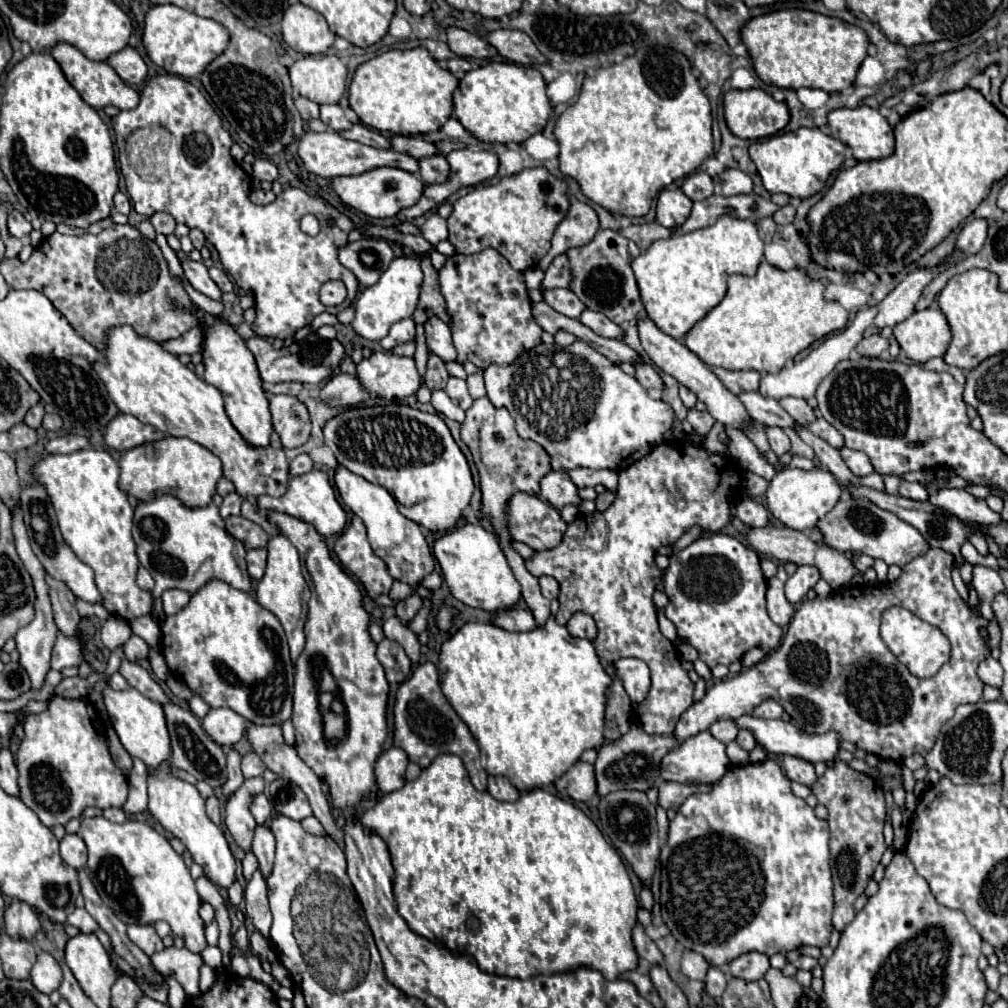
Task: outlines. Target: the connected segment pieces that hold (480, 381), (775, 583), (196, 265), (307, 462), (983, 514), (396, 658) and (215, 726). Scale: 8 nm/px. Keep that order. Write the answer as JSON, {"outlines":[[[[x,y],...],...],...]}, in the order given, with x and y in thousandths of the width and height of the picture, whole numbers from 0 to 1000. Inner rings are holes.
{"outlines":[[[[474,367],[472,371],[464,373],[464,377],[462,377],[462,379],[464,379],[464,387],[466,387],[466,393],[468,393],[468,395],[478,395],[478,393],[482,391],[482,385],[478,371],[480,371],[480,367]]],[[[774,560],[774,565],[768,573],[762,575],[762,585],[760,585],[760,599],[762,599],[762,611],[766,613],[766,617],[770,617],[772,621],[782,621],[786,609],[788,609],[788,601],[780,595],[778,591],[778,579],[780,579],[782,571],[778,567],[778,562]]],[[[183,256],[179,262],[181,262],[181,268],[183,268],[185,278],[190,282],[192,288],[196,288],[196,290],[200,290],[200,292],[204,292],[206,296],[212,296],[212,298],[218,298],[220,296],[218,286],[206,274],[206,266],[200,260],[192,260],[192,258]]],[[[298,450],[288,458],[288,472],[298,472],[310,466],[310,456],[306,450]]],[[[937,484],[923,492],[927,502],[937,502],[937,506],[944,506],[948,514],[956,514],[958,518],[976,518],[976,520],[992,520],[992,510],[984,508],[980,500],[972,494],[966,494],[958,486]]],[[[381,633],[375,641],[373,641],[373,653],[377,655],[377,659],[381,661],[383,667],[383,675],[387,679],[397,679],[401,677],[401,673],[405,673],[405,669],[409,667],[409,657],[403,651],[403,647],[399,645],[399,641],[391,635]]],[[[212,702],[200,714],[202,724],[218,740],[232,740],[244,726],[244,714],[230,702]]]]}

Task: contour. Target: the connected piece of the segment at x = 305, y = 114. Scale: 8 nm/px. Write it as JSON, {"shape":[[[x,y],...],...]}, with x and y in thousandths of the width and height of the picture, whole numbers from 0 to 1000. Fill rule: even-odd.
{"shape":[[[294,93],[292,103],[294,103],[294,107],[296,107],[296,111],[298,111],[298,115],[300,115],[302,119],[315,117],[315,103],[313,103],[313,101],[310,101],[310,99],[306,99],[306,97]]]}

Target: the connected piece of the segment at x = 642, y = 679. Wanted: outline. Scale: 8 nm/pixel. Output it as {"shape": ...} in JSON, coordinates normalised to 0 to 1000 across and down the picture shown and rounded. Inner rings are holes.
{"shape":[[[615,653],[609,657],[613,675],[617,677],[621,688],[629,696],[637,696],[645,685],[645,665],[641,657],[633,653]]]}

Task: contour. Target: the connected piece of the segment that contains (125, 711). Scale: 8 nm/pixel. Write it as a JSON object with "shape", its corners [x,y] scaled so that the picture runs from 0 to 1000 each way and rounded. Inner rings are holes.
{"shape":[[[109,679],[103,681],[101,690],[103,690],[103,700],[107,704],[107,712],[115,724],[121,740],[127,744],[129,750],[139,752],[145,760],[157,760],[163,752],[169,752],[169,748],[171,748],[169,730],[167,730],[167,722],[165,722],[163,704],[159,698],[141,690],[135,683],[113,685],[113,683],[109,683]]]}

